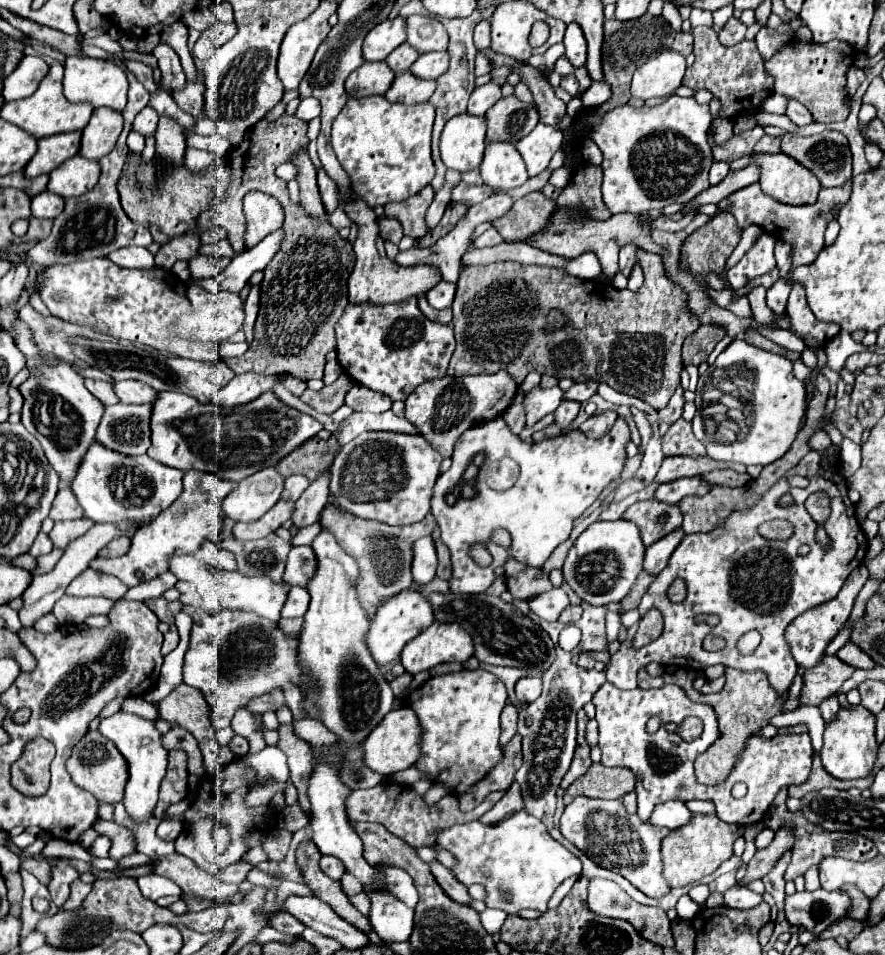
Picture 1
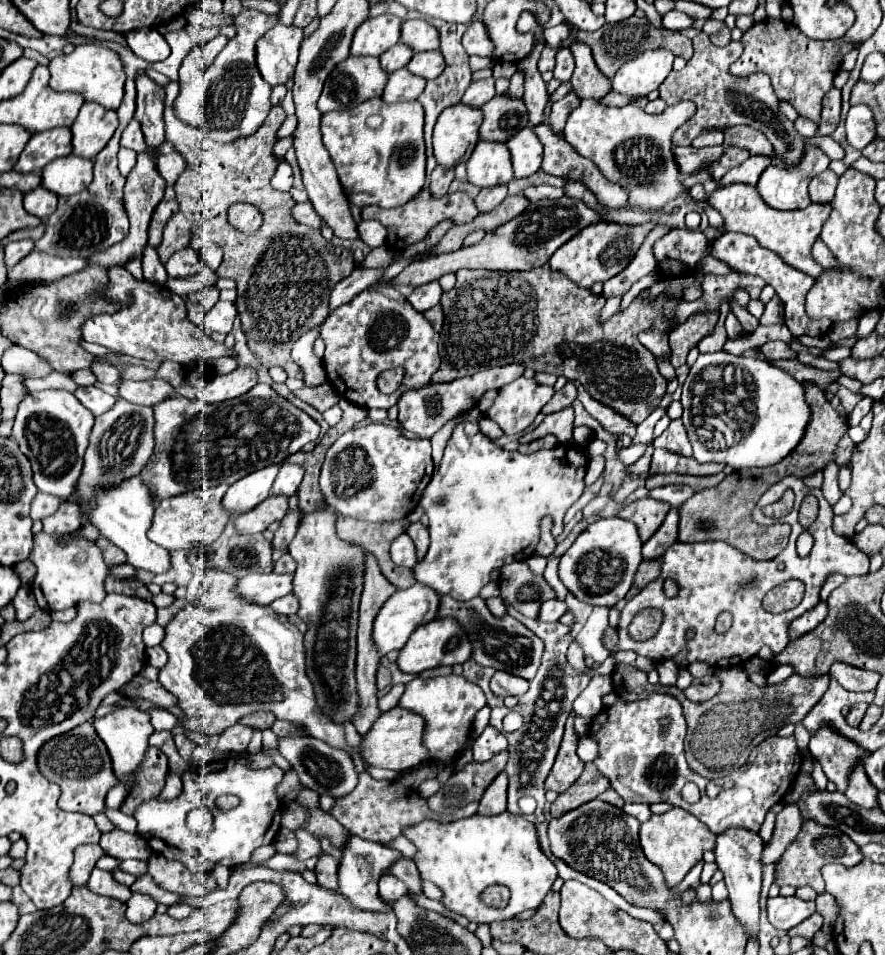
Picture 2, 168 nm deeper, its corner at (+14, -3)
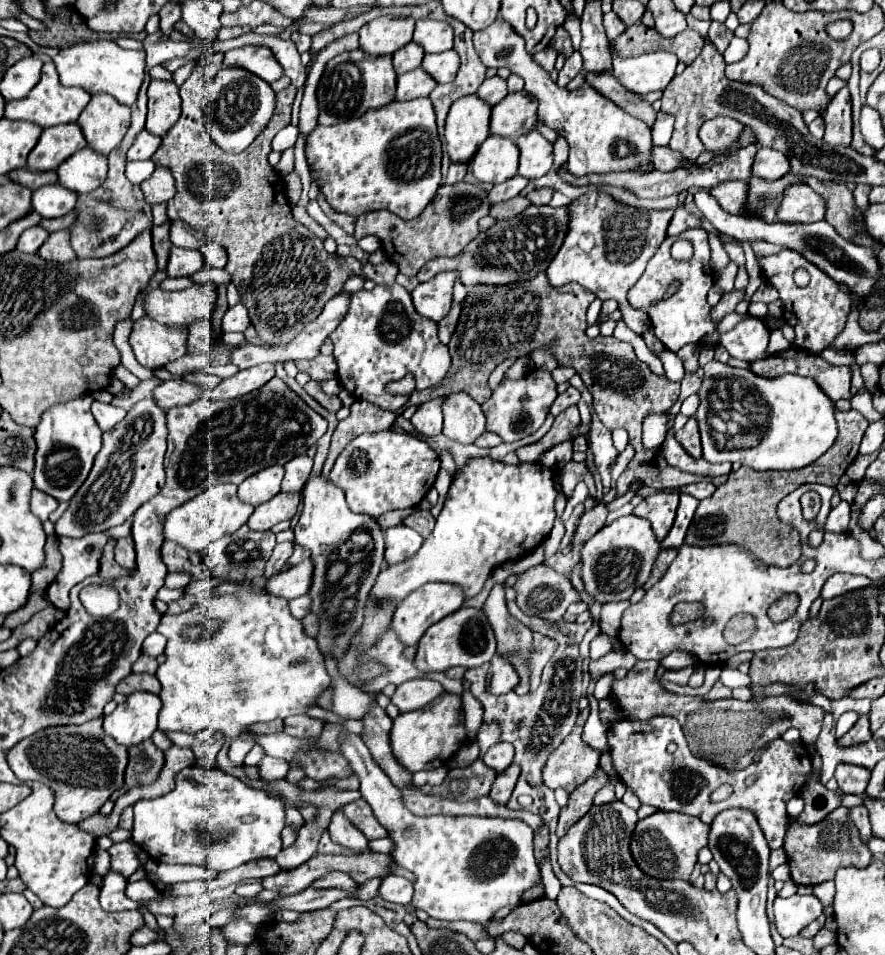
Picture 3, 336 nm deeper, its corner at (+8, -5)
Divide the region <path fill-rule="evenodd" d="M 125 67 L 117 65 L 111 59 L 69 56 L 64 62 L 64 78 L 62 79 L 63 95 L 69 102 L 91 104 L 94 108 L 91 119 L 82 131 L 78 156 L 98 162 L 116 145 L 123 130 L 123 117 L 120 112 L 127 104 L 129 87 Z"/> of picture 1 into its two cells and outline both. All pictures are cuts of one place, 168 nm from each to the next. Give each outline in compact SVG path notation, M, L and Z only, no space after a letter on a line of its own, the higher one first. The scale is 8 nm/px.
M69 56L64 62L63 95L75 104L87 103L94 109L106 107L120 113L128 101L129 83L126 73L125 67L117 65L111 59Z
M95 108L82 131L78 156L98 162L116 145L123 130L123 117L110 108Z

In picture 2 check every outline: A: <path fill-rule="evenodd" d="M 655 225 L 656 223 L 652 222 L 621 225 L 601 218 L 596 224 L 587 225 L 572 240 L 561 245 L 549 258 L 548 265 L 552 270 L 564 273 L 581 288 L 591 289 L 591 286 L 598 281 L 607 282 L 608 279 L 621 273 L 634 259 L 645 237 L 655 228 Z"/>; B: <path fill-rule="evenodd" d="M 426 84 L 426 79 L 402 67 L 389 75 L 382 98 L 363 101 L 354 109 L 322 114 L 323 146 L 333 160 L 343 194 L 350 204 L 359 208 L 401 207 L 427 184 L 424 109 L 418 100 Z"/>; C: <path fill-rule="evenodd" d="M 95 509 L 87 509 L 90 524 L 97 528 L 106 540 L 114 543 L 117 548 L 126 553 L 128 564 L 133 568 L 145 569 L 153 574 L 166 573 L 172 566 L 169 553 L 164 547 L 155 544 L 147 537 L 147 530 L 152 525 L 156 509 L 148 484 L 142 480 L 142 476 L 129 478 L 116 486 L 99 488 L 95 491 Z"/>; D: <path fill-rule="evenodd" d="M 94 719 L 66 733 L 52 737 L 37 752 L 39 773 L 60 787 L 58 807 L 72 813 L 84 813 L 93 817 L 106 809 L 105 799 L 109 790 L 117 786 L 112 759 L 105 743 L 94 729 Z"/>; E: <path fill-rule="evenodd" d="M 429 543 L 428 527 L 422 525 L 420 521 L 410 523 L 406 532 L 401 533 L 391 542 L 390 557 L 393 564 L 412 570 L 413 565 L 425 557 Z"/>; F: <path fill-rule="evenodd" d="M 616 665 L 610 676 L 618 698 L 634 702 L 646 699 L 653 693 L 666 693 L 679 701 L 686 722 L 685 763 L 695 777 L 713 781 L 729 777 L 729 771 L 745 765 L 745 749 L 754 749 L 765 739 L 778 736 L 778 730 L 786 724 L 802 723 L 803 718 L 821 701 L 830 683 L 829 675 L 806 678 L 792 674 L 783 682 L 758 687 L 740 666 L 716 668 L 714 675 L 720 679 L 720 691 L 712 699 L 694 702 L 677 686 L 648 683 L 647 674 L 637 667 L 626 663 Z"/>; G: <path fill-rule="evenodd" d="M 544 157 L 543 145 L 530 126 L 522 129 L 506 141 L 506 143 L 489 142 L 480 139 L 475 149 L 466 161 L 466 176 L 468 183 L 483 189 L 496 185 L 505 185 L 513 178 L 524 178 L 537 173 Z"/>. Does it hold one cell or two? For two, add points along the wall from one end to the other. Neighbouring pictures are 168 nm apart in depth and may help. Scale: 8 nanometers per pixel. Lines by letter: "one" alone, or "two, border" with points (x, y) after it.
A: one
B: two, border (381, 98), (391, 103), (417, 100)
C: one
D: one
E: two, border (406, 531), (406, 534), (412, 540), (415, 547), (415, 555), (418, 559)
F: one
G: two, border (506, 143), (511, 160), (514, 177)

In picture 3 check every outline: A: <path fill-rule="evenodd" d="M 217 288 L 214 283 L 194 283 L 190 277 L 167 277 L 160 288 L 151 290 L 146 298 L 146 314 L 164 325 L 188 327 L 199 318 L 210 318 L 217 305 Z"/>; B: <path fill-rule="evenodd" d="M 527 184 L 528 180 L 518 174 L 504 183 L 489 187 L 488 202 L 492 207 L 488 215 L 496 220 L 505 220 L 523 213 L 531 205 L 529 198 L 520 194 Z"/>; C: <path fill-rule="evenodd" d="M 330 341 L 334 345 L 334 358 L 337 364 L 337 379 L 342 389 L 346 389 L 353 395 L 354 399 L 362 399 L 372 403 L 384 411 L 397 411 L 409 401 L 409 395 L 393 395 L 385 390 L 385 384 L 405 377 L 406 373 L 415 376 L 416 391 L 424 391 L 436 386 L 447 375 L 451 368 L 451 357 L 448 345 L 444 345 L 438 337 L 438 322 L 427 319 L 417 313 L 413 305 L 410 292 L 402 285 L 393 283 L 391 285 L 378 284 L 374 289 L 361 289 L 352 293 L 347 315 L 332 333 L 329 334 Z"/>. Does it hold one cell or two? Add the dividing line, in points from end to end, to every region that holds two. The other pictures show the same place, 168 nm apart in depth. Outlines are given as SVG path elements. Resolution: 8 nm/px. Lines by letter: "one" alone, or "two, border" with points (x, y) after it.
A: two, border (194, 283), (181, 290), (164, 290), (159, 288)
B: two, border (519, 194), (506, 201), (491, 205)
C: one

